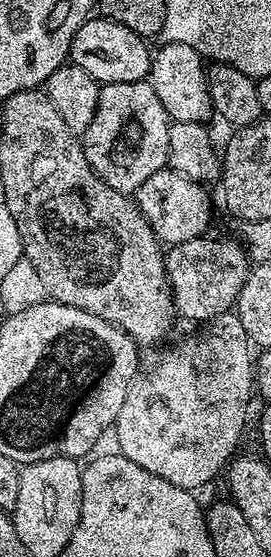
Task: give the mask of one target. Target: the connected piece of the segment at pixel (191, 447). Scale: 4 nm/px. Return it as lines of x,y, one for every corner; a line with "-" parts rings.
229,312
217,317
211,324
205,325
205,330
200,330
197,334
192,334
189,338
184,338
181,342
176,342
173,346
169,344
161,345
159,348
152,348
148,354
139,359
136,367
136,375
130,380
130,388
126,388
126,400
122,400
122,408
116,417
114,435
119,453
125,454
134,464
140,468
146,468
148,472
154,472
154,476
162,476
162,480
170,480
170,484
178,484
178,488
183,490
199,491
199,486
204,486
216,473
223,471
228,463
232,461
237,453
236,445
240,442
240,437
244,434
244,421
248,418
248,405
254,398
254,347
251,340
246,336
242,324
238,320
235,312

